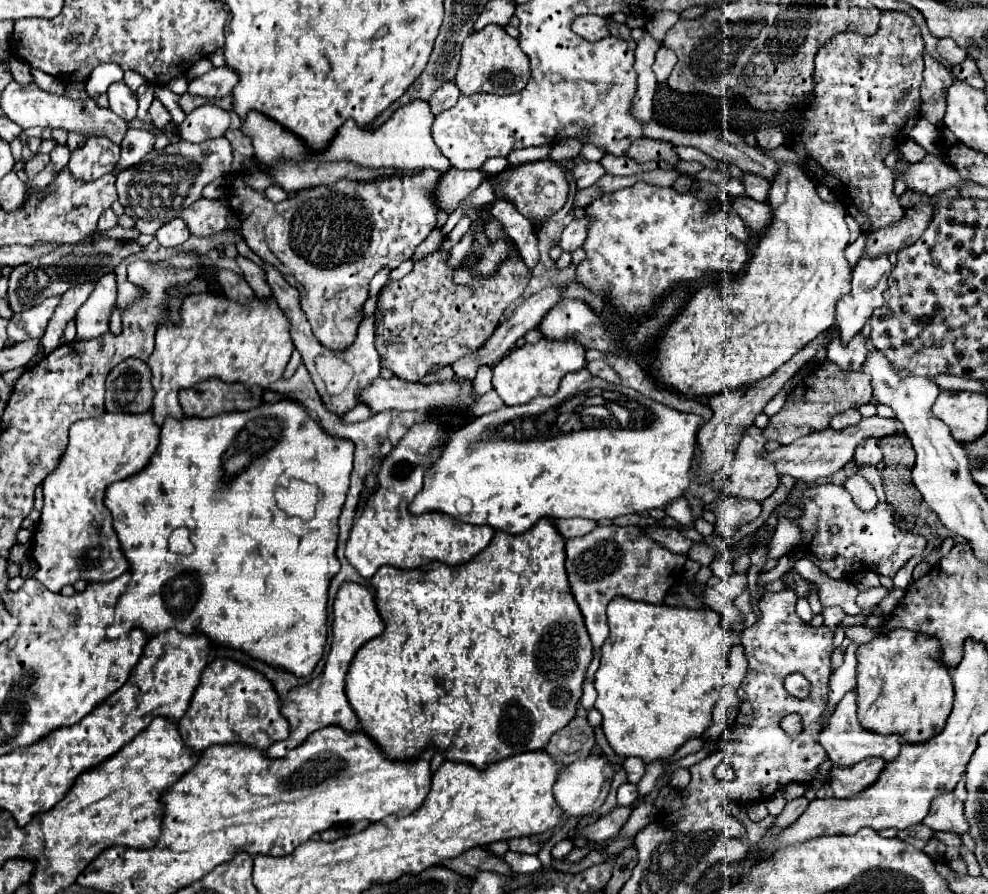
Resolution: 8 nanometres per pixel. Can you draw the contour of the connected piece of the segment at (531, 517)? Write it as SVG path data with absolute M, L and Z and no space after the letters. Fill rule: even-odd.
M582 368L580 372L566 374L562 384L560 384L560 390L554 396L540 396L538 400L532 400L530 404L522 404L522 406L506 406L498 412L480 416L474 422L452 432L444 444L440 460L436 460L432 470L426 472L424 488L422 488L422 492L418 492L418 496L410 504L410 510L414 514L440 510L440 512L446 512L446 514L450 514L462 522L468 522L468 524L490 524L496 530L504 530L510 534L522 534L528 528L532 528L544 516L548 516L548 518L580 516L580 518L590 518L590 520L604 520L604 518L616 518L616 516L624 516L624 514L640 514L640 512L648 512L652 508L666 508L674 500L684 496L684 492L692 484L692 460L694 460L694 452L696 452L696 444L698 444L700 424L702 424L702 416L678 412L674 408L668 408L666 404L660 404L656 400L642 396L640 392L636 392L628 386L598 380L596 376L590 376L590 372L586 372L586 368ZM506 424L510 424L514 428L514 432L510 436L500 432L500 428ZM460 496L466 496L472 500L472 512L466 516L458 514L458 510L456 510L456 500Z

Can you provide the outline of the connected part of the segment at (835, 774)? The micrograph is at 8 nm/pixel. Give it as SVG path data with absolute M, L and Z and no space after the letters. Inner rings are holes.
M872 756L854 764L854 768L834 766L830 776L832 776L832 790L836 798L848 798L852 794L864 792L868 786L872 786L878 780L878 776L884 770L884 764L886 762Z

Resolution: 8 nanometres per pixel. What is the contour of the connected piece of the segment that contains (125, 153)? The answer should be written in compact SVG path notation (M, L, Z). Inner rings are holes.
M138 128L128 130L122 140L122 156L118 160L116 172L138 164L138 160L142 160L142 156L146 156L152 148L154 148L154 138L150 132L138 130Z

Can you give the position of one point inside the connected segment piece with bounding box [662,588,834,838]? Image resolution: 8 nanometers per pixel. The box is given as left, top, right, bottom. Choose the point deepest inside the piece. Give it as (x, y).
(781, 643)

